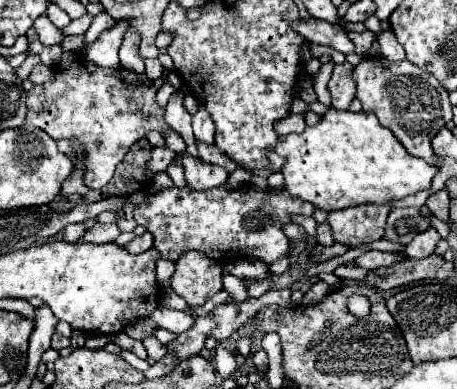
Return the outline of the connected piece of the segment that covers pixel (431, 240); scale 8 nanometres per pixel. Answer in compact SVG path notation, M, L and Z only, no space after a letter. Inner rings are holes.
M431 227L431 229L427 229L425 233L419 233L419 235L405 247L405 255L411 257L411 259L429 257L429 255L435 251L439 239L441 239L439 233Z

